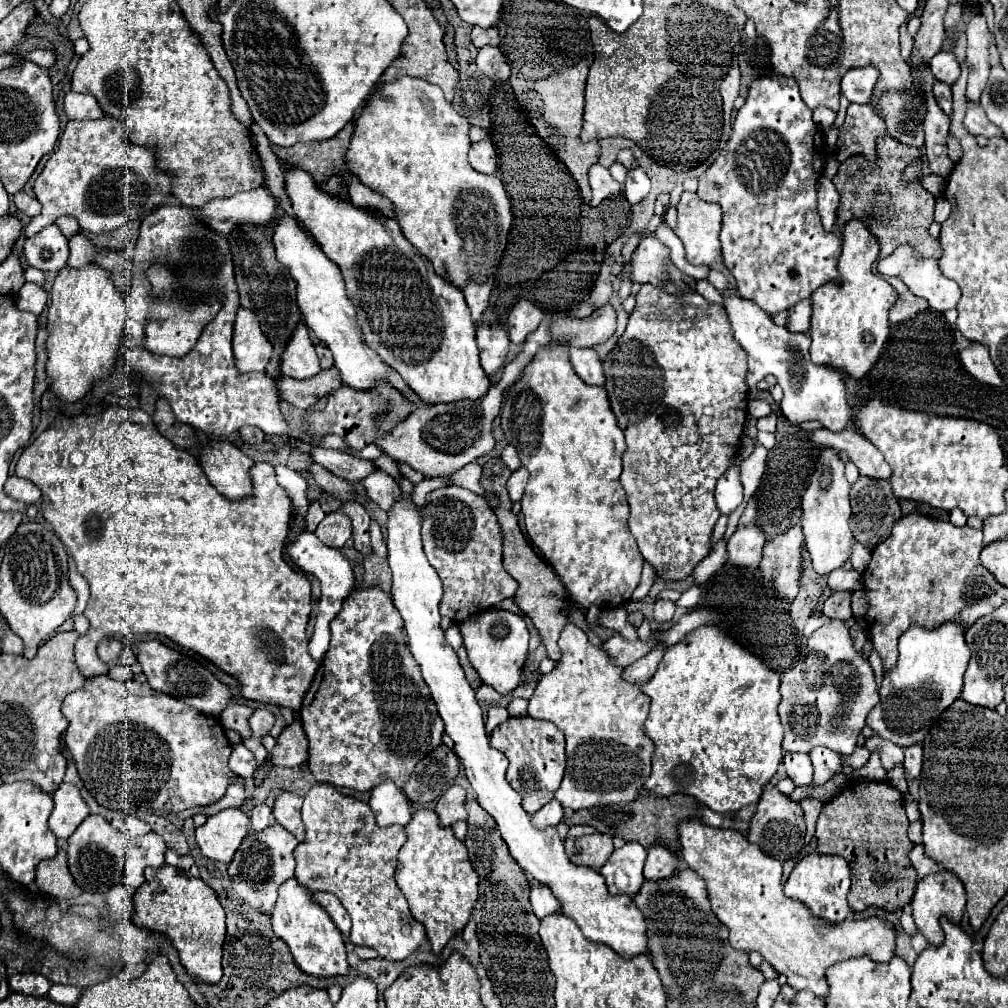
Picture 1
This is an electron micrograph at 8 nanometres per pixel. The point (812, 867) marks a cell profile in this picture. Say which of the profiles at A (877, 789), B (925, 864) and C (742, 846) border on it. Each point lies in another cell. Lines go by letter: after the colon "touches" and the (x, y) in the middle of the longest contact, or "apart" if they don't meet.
A: touches (849, 873)
B: apart
C: touches (810, 908)

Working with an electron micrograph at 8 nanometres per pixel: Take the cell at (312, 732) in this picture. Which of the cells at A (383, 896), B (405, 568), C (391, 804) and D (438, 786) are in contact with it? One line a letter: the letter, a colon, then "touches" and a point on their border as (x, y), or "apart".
A: touches (327, 784)
B: touches (418, 664)
C: touches (387, 779)
D: touches (418, 762)

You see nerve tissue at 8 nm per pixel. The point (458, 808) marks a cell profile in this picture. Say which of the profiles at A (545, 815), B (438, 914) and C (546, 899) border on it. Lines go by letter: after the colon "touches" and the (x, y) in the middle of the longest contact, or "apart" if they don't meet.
A: apart
B: touches (439, 821)
C: apart

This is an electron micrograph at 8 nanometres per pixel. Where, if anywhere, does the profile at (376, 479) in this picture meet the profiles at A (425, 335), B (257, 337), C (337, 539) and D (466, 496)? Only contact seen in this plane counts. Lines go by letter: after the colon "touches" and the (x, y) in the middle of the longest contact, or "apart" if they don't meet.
A: apart
B: apart
C: apart
D: apart

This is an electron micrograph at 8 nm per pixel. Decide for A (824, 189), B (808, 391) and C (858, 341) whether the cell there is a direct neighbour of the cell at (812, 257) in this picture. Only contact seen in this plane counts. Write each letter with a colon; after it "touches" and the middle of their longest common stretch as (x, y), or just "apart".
A: touches (817, 209)
B: touches (754, 303)
C: touches (837, 268)

